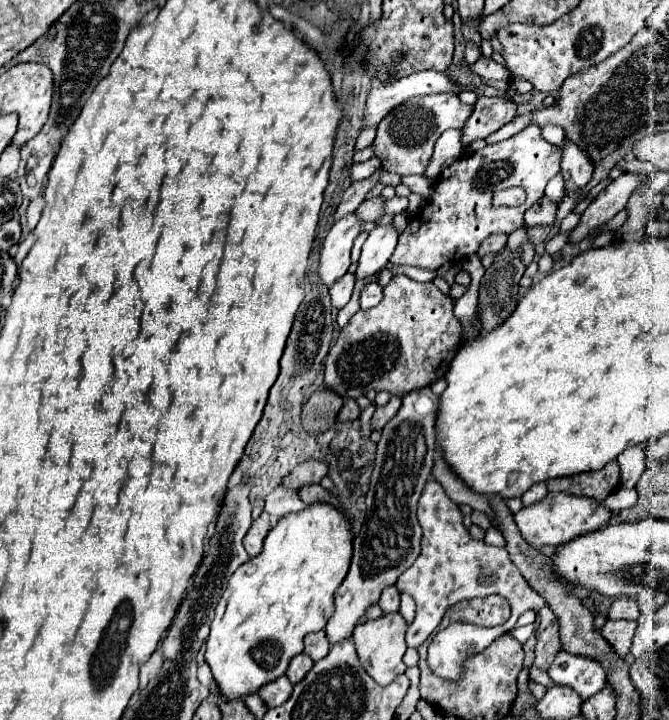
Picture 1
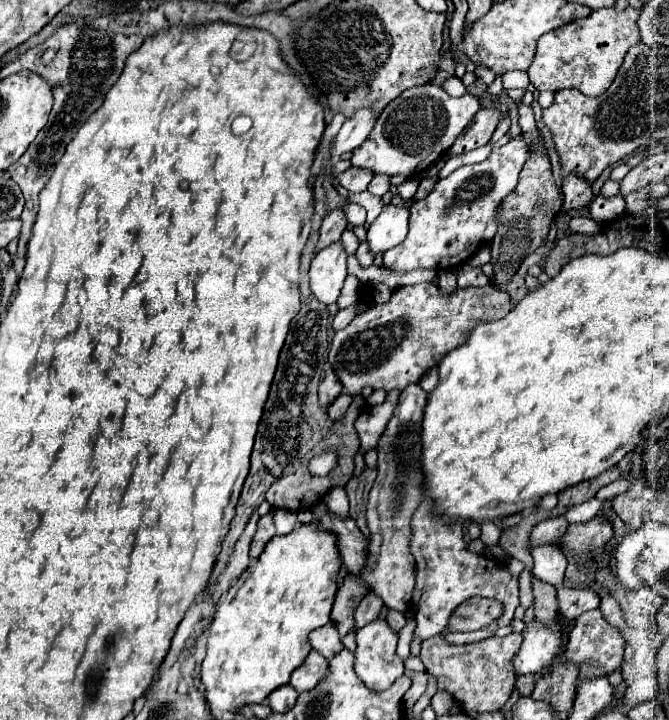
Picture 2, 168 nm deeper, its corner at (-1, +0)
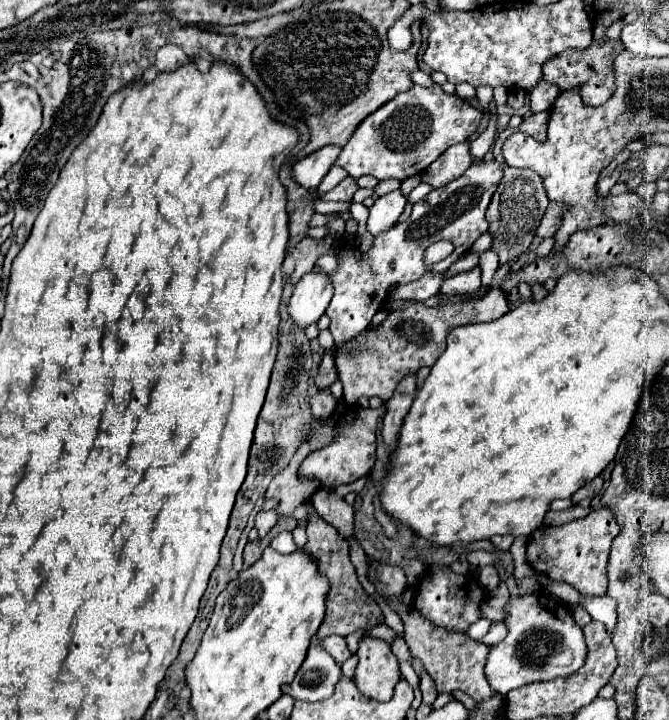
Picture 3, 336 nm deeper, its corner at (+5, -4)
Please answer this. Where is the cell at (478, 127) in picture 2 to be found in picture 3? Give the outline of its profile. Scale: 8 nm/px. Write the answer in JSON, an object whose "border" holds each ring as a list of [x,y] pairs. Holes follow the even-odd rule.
{"border":[[[468,141],[446,149],[446,153],[438,157],[438,161],[434,161],[430,167],[422,171],[422,181],[432,185],[432,189],[438,189],[460,177],[472,165],[472,155],[468,149],[470,149]]]}

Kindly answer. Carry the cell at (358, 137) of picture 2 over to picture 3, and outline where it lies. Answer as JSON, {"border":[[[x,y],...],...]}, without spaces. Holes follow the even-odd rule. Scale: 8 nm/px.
{"border":[[[322,147],[318,153],[304,157],[292,167],[292,179],[304,189],[316,189],[328,169],[334,165],[334,157],[338,157],[340,147]]]}

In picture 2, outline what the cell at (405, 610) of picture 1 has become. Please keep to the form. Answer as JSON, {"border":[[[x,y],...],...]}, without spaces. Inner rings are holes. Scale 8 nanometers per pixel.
{"border":[[[406,613],[406,625],[400,629],[400,641],[398,641],[398,655],[402,659],[406,659],[410,655],[410,643],[412,643],[412,633],[414,633],[414,627],[416,627],[416,621],[410,613]]]}

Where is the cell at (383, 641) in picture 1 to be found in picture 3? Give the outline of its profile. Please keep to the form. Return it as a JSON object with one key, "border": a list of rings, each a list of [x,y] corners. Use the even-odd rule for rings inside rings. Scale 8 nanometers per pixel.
{"border":[[[364,637],[356,651],[358,665],[354,683],[358,691],[376,701],[390,701],[394,685],[400,681],[398,659],[382,639]]]}

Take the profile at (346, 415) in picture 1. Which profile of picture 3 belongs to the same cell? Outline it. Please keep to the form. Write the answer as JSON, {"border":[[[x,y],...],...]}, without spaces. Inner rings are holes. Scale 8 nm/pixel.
{"border":[[[320,389],[314,395],[310,395],[310,407],[312,407],[312,415],[322,421],[328,419],[336,409],[336,399],[328,389]]]}

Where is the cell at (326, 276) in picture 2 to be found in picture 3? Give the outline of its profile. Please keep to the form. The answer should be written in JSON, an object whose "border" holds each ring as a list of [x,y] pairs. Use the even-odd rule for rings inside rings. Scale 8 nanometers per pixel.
{"border":[[[306,273],[306,277],[302,277],[302,281],[294,287],[288,305],[294,325],[298,329],[306,329],[308,325],[316,323],[324,315],[332,293],[334,289],[326,273]]]}

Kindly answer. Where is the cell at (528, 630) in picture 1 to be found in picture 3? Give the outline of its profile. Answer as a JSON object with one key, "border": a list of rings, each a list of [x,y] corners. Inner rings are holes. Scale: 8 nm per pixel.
{"border":[[[478,619],[474,625],[470,625],[470,627],[466,629],[466,635],[468,635],[470,639],[480,639],[480,637],[486,635],[488,627],[490,627],[490,621],[488,621],[488,619]]]}

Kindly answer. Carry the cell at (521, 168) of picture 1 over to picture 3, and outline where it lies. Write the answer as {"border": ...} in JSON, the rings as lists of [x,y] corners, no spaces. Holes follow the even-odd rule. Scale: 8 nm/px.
{"border":[[[488,161],[472,165],[462,177],[454,179],[452,183],[430,191],[422,201],[414,203],[412,215],[408,221],[398,223],[396,227],[378,233],[362,259],[356,259],[354,247],[346,247],[338,255],[338,271],[330,275],[334,285],[334,297],[326,309],[330,317],[330,333],[336,345],[342,345],[368,329],[376,311],[384,307],[388,289],[402,283],[412,283],[426,273],[424,267],[424,251],[428,245],[448,239],[454,245],[454,253],[444,261],[436,263],[430,271],[444,273],[460,255],[468,253],[472,243],[488,229],[486,209],[502,179],[500,163]]]}

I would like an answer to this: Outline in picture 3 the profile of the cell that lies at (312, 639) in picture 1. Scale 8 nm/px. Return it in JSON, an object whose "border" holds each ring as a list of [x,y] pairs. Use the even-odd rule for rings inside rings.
{"border":[[[338,635],[326,637],[326,641],[320,641],[320,645],[322,645],[326,651],[330,651],[330,655],[338,661],[338,665],[342,665],[348,657],[352,657],[346,641],[344,641],[342,637],[338,637]]]}

